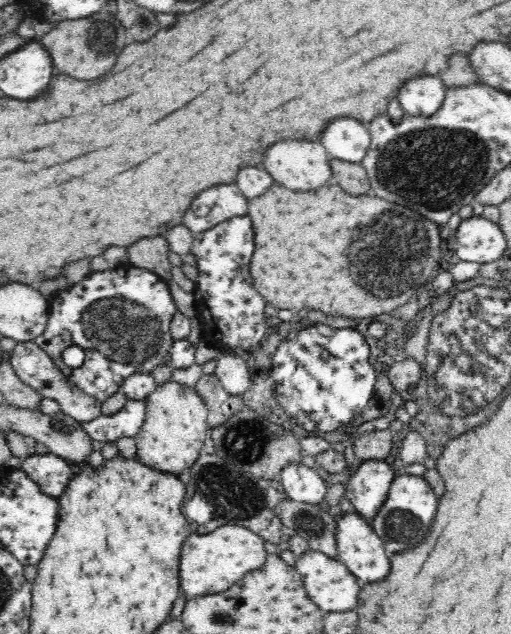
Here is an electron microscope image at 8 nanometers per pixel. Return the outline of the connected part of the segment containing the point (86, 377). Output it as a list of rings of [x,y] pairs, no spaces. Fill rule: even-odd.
[[[132,266],[92,273],[84,281],[76,283],[72,289],[56,293],[49,300],[49,318],[45,332],[34,339],[52,358],[55,366],[61,369],[70,387],[103,402],[113,393],[120,390],[123,381],[135,371],[150,372],[160,363],[164,363],[164,355],[170,352],[174,343],[170,333],[170,322],[178,312],[165,279],[156,273]],[[68,345],[78,345],[85,353],[85,360],[80,367],[72,369],[62,361],[62,351]]]

